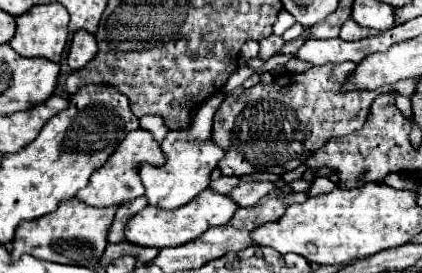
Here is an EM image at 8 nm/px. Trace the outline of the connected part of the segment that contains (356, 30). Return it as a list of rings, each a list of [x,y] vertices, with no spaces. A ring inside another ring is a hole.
[[[349,18],[349,20],[343,24],[339,36],[341,36],[343,40],[363,40],[363,38],[369,38],[369,36],[373,36],[373,34],[377,34],[377,32],[371,30],[371,28],[363,28],[363,26],[355,24],[355,20]]]

